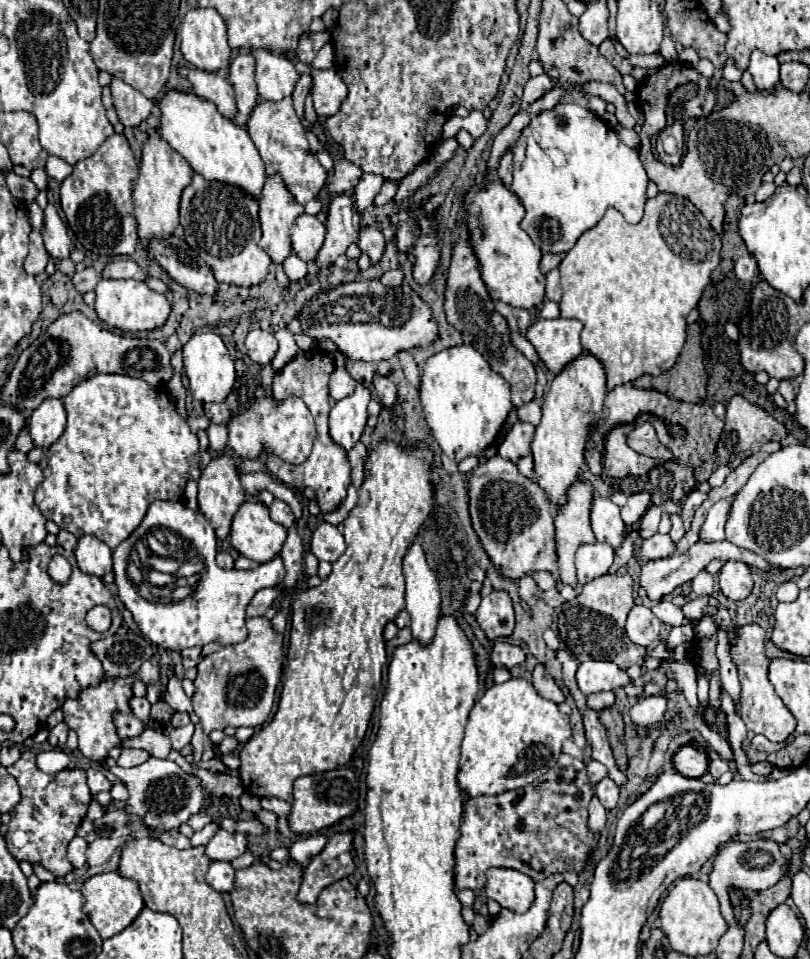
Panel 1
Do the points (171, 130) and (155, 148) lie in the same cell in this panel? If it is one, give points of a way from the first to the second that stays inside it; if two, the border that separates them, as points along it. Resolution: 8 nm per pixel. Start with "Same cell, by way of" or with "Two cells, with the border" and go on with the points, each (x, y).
Two cells, with the border (157, 130), (160, 133), (160, 138), (165, 140), (165, 143), (168, 143), (170, 148), (181, 154), (195, 173)

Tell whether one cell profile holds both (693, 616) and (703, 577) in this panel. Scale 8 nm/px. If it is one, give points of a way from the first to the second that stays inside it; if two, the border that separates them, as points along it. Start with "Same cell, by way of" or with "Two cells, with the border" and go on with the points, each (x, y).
Two cells, with the border (687, 603), (690, 603), (692, 600), (697, 600), (702, 596), (709, 596), (711, 598)

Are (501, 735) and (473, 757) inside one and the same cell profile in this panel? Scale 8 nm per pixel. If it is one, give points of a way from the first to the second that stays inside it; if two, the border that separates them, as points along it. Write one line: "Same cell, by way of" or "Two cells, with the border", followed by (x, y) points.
Same cell, by way of (493, 756)

